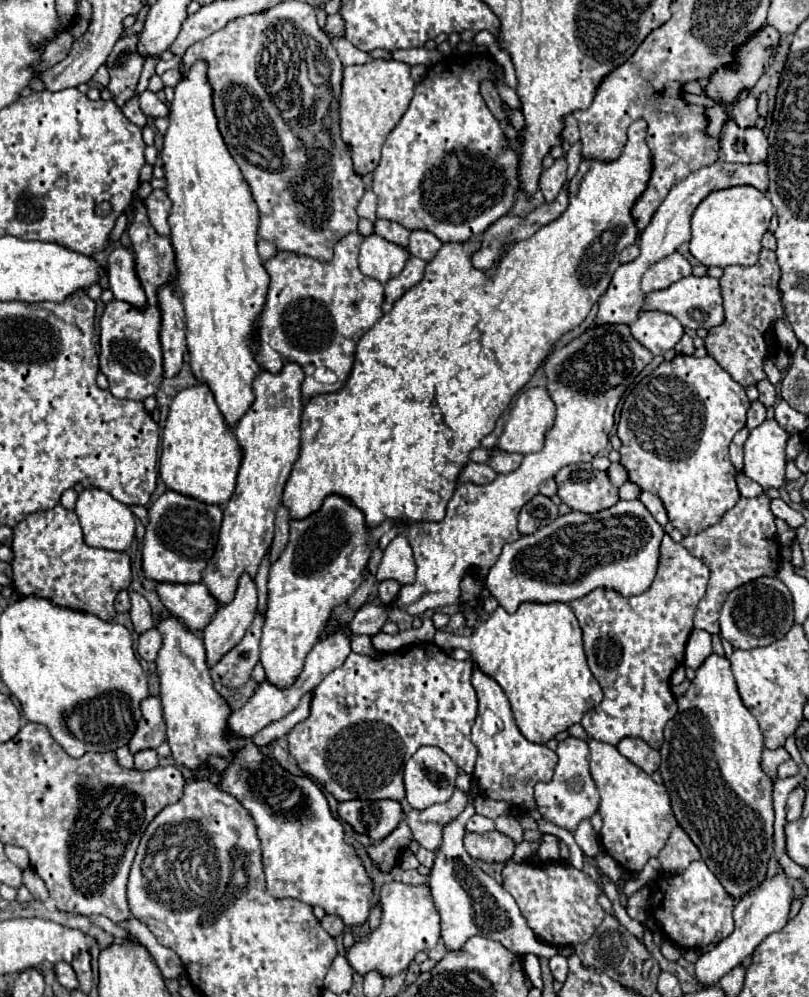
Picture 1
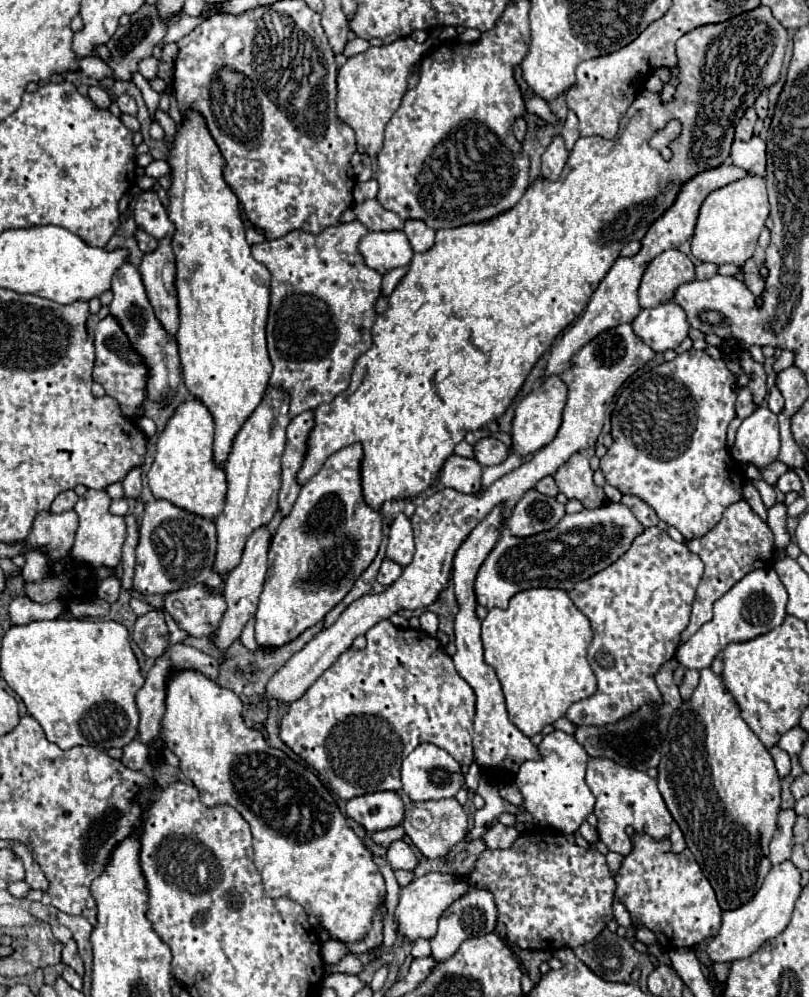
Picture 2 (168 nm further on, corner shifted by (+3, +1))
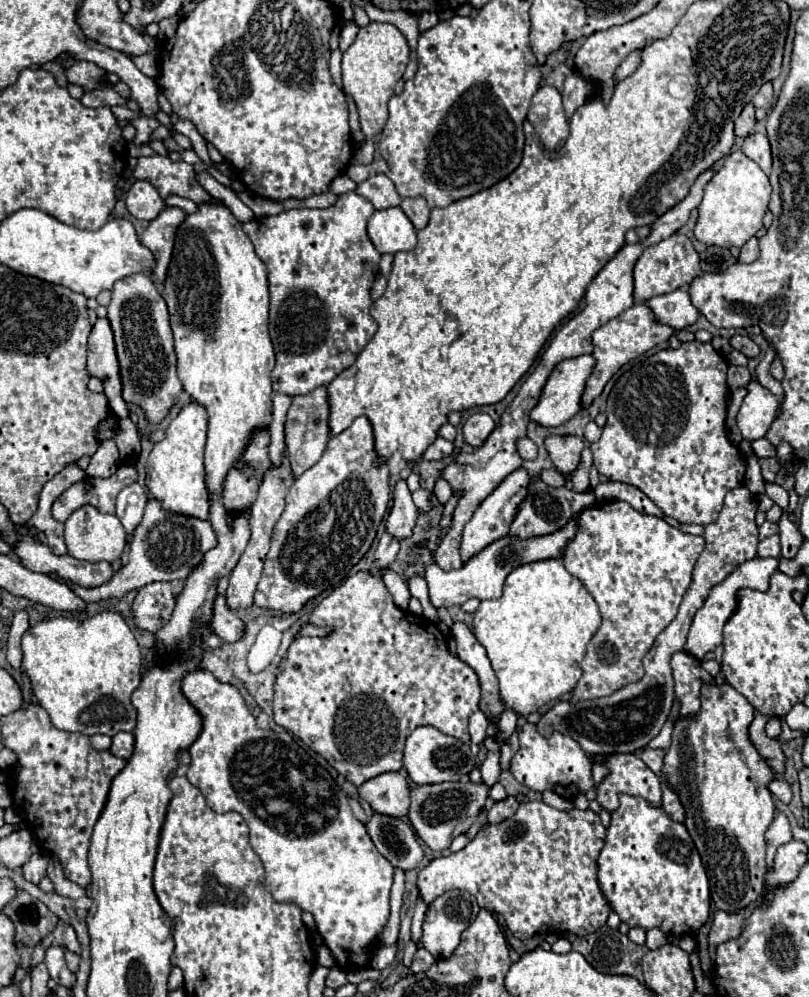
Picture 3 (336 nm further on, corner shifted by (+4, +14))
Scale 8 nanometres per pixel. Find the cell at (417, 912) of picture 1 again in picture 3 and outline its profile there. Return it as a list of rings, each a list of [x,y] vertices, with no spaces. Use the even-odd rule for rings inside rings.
[[[544,802],[520,804],[518,812],[500,822],[486,824],[470,840],[466,848],[456,854],[434,858],[426,868],[418,872],[418,892],[424,904],[434,902],[440,894],[448,890],[468,890],[478,898],[478,906],[490,912],[498,912],[506,920],[506,928],[520,940],[528,940],[534,934],[592,934],[608,920],[610,906],[604,894],[600,894],[600,884],[596,882],[596,854],[604,846],[604,826],[600,816],[592,810],[572,810],[562,812]]]

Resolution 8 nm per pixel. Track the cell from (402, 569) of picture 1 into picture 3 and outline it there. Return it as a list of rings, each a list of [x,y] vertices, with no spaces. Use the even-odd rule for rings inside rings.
[[[400,480],[394,490],[394,504],[386,520],[386,530],[396,540],[404,540],[412,536],[416,520],[418,520],[418,510],[412,502],[412,494],[408,492],[406,482]]]

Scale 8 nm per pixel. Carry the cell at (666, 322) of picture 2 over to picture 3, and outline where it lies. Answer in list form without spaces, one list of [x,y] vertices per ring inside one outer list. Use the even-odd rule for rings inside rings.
[[[678,288],[674,292],[650,298],[644,304],[654,312],[656,322],[672,326],[674,330],[682,330],[694,324],[698,318],[698,310],[692,306],[686,288]]]

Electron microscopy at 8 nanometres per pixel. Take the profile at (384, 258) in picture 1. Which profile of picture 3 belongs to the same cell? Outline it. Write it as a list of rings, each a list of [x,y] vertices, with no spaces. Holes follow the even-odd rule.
[[[402,208],[374,212],[368,220],[368,236],[380,254],[396,254],[416,246],[416,230]]]

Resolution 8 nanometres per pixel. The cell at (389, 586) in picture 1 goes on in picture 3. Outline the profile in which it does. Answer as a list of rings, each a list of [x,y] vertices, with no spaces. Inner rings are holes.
[[[388,532],[380,538],[378,548],[376,548],[376,560],[374,560],[374,570],[380,572],[380,568],[388,568],[400,550],[400,542],[396,538],[392,538]]]

